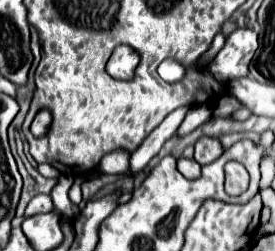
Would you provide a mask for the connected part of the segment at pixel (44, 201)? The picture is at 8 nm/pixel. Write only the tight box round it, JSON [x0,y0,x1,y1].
[25,195,53,217]

